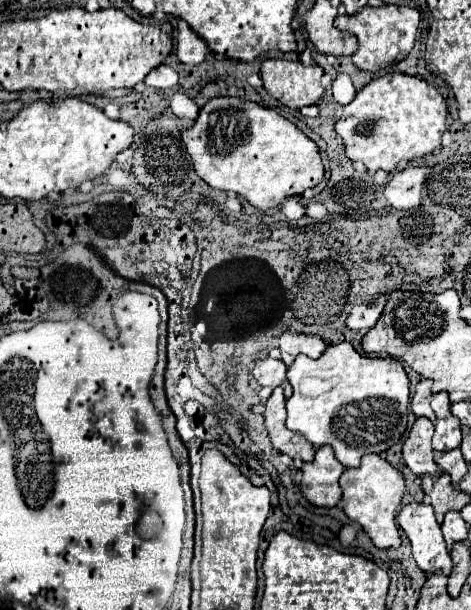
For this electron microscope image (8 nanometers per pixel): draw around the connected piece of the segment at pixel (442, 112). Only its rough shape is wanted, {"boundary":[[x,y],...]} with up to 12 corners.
{"boundary":[[376,78],[336,120],[346,156],[394,172],[440,146],[432,84]]}

